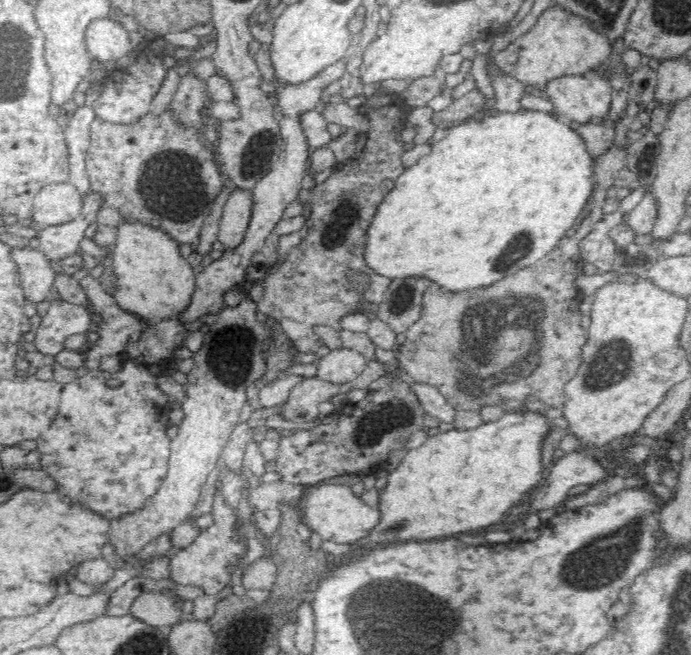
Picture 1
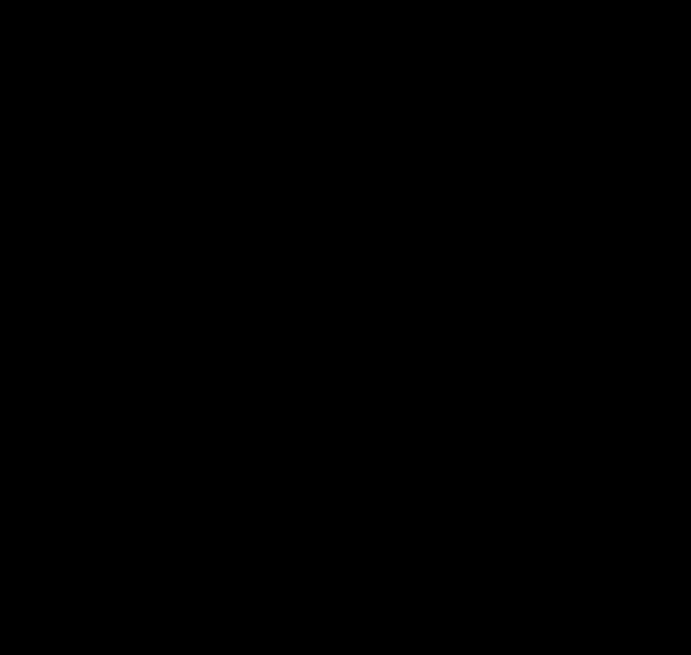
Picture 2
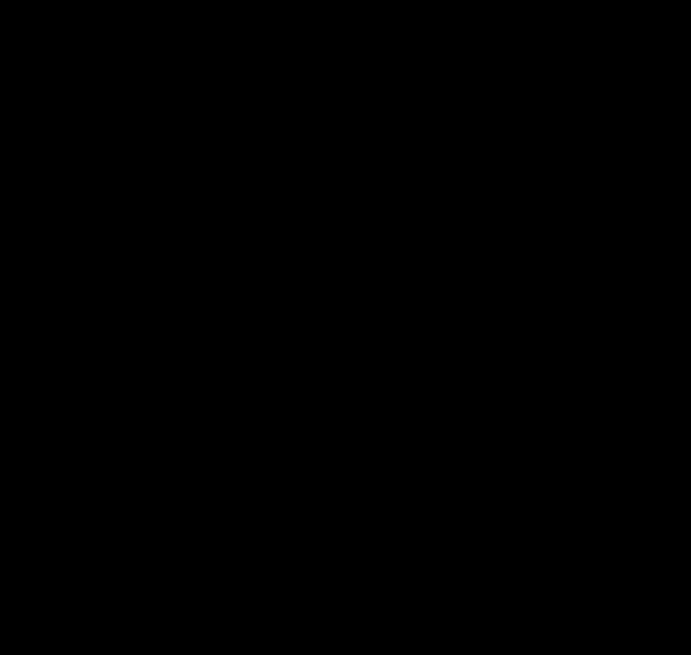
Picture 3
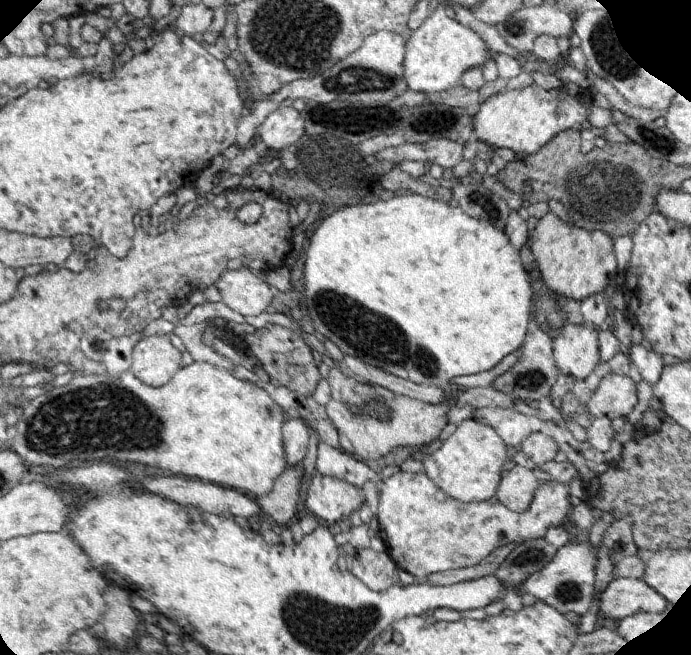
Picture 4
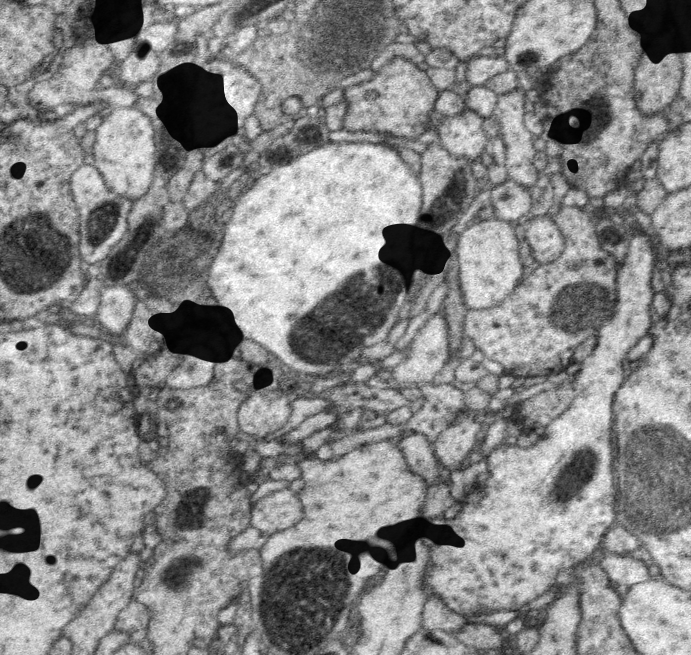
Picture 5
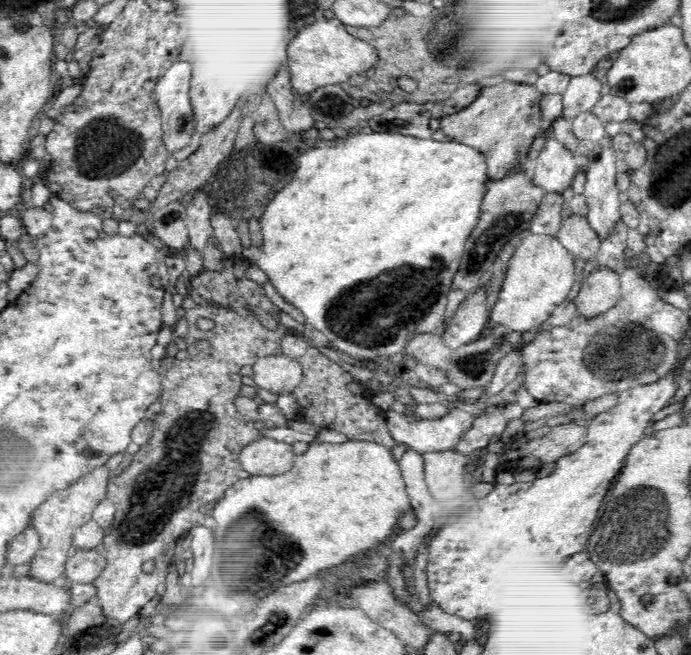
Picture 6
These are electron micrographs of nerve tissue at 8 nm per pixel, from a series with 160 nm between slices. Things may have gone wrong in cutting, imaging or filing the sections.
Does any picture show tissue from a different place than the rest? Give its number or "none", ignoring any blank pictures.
none

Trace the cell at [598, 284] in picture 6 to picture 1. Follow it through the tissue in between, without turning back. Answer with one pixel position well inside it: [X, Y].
[682, 275]

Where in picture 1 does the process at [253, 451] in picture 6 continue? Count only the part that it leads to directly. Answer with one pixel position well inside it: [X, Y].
[333, 511]

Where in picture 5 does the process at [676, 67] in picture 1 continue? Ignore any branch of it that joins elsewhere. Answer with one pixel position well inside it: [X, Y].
[518, 140]

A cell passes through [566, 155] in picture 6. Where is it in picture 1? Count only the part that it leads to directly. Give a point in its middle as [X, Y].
[577, 101]

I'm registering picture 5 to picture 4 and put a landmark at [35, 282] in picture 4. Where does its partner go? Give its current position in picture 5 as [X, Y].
[165, 588]

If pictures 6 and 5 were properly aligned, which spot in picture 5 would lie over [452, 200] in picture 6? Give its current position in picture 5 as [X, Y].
[364, 212]

